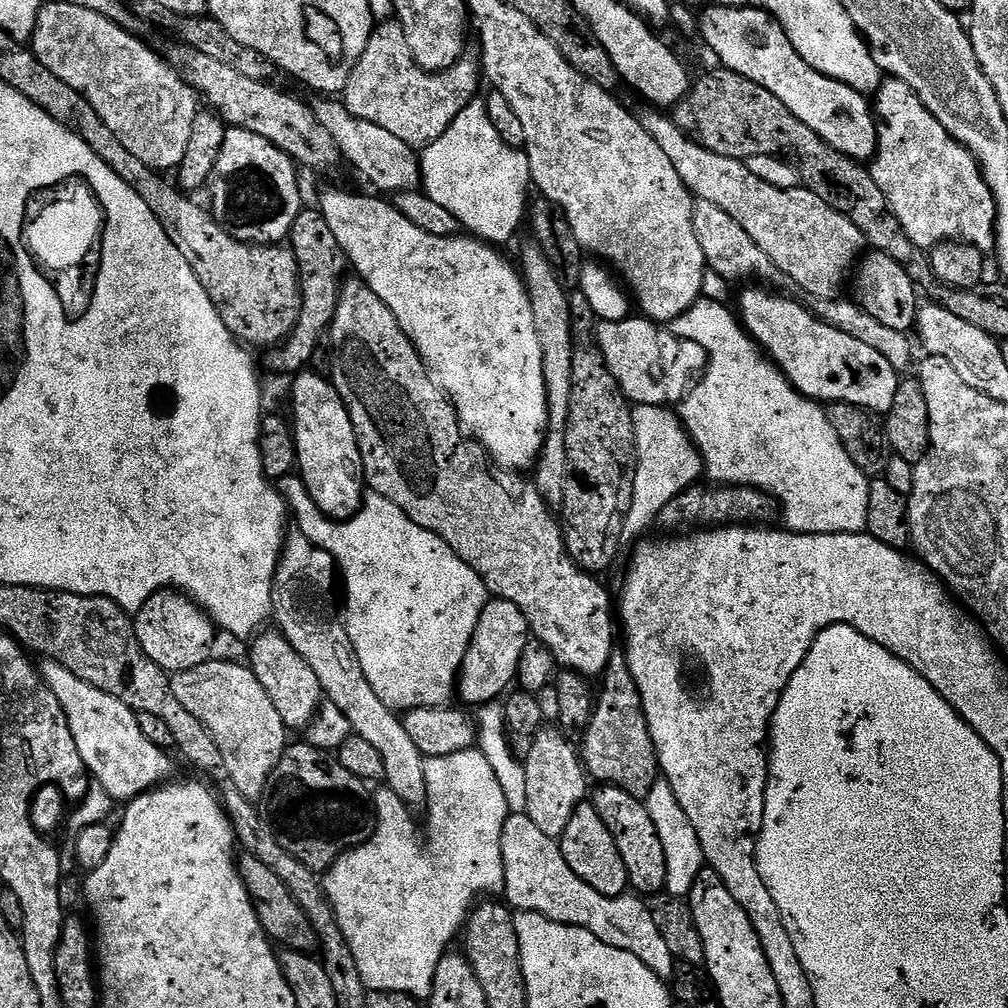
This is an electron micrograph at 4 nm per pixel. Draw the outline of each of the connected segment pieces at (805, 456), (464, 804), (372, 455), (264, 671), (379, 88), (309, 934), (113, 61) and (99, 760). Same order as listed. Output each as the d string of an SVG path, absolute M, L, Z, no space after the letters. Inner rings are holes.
M705 271L703 278L703 290L701 298L696 301L694 306L690 306L690 310L686 310L679 316L677 320L671 321L670 331L675 336L680 336L683 340L690 342L698 342L698 346L702 346L702 350L706 350L708 355L708 366L704 369L701 377L697 380L695 386L691 388L688 395L680 401L678 405L678 415L680 421L684 424L684 428L690 434L690 438L696 444L696 448L700 451L700 458L704 461L703 475L709 476L709 481L715 482L720 486L731 486L740 484L744 488L757 488L768 493L773 500L777 501L782 509L782 520L786 525L787 531L805 532L806 534L838 534L839 532L859 532L863 533L868 527L866 522L866 502L868 501L868 485L869 477L865 476L862 470L858 470L858 466L854 466L854 462L850 458L850 454L846 454L846 450L842 446L842 442L838 438L838 434L834 434L834 426L830 426L827 411L817 401L812 400L809 396L803 396L791 382L784 377L779 368L764 355L759 344L748 335L748 331L744 329L744 325L740 323L737 313L727 308L726 303L730 298L731 285L729 281L723 279L720 275L711 271Z
M469 750L458 754L427 757L424 762L424 769L428 783L428 802L426 805L428 820L424 844L420 841L420 832L416 829L415 822L412 821L413 813L408 805L404 804L402 798L398 798L398 794L391 792L388 787L381 787L381 792L377 791L374 796L378 817L376 831L364 844L359 844L351 852L339 856L335 864L327 869L322 880L324 895L327 896L329 902L332 903L333 910L336 911L338 926L342 930L342 934L346 934L346 942L350 946L350 951L354 953L355 960L358 961L358 970L362 974L362 982L365 986L373 992L397 992L398 994L413 996L417 1002L427 1001L428 997L432 995L432 983L436 977L438 962L449 951L448 943L455 936L461 935L462 929L467 925L468 915L471 914L473 908L485 898L496 898L503 893L506 870L502 866L502 830L505 829L505 822L510 815L501 783L495 777L490 762L486 762L486 758L479 751Z
M348 278L343 281L340 290L340 301L332 319L330 335L332 337L332 371L330 379L350 414L350 422L354 426L354 434L358 438L358 450L362 454L365 485L375 495L394 502L394 506L398 506L398 510L402 510L405 516L409 516L414 522L418 522L418 526L438 534L438 538L442 538L442 542L446 542L446 546L450 546L450 550L454 550L454 554L458 554L458 558L462 558L462 562L466 562L466 566L470 566L480 575L482 582L495 599L514 602L514 606L518 606L518 610L522 610L531 635L548 647L550 654L554 654L556 663L561 669L575 672L577 676L585 678L593 678L592 676L596 676L596 678L603 677L614 651L614 645L612 645L614 596L613 593L611 596L596 581L599 579L593 573L584 572L572 560L571 554L568 553L567 546L564 544L564 533L561 531L561 525L547 502L535 490L529 490L525 496L520 496L515 500L508 493L507 486L502 481L495 480L488 473L490 460L484 449L480 447L477 441L466 438L460 427L460 421L456 418L456 408L451 400L445 396L443 388L440 388L435 380L428 375L428 370L425 368L424 360L418 354L418 350L398 326L398 318L394 318L394 314L390 314L390 306L386 306L386 302L382 302L382 298L378 298L378 294L374 294L374 290L370 290L364 280Z
M264 630L251 641L252 660L250 667L252 673L262 682L262 690L270 694L270 702L274 702L282 722L290 730L307 729L317 714L322 703L322 693L318 678L314 678L314 670L306 666L302 654L290 646L288 639L278 630Z
M389 18L373 27L370 42L366 42L366 50L362 50L362 58L358 58L358 66L354 66L350 82L346 82L342 102L350 110L350 114L366 122L374 122L374 126L382 126L382 130L390 130L390 134L402 138L402 142L406 142L411 148L423 150L442 138L450 122L454 122L461 110L477 99L476 91L480 88L480 80L482 84L482 64L479 59L461 58L456 64L440 72L428 72L417 67L406 44L400 21Z
M241 851L236 856L236 869L250 894L252 905L256 908L258 922L273 945L289 952L315 953L318 941L314 926L310 926L310 918L306 918L302 906L294 902L294 894L286 890L286 882L282 882L282 878L278 878L278 874L270 870L270 866L265 866L260 859L254 858L254 854L246 851Z
M67 2L60 4L45 3L41 7L38 18L36 19L36 29L32 32L30 47L32 52L38 58L38 62L42 62L42 66L46 66L46 70L50 70L50 74L55 74L57 78L62 78L62 82L66 82L66 86L71 86L74 90L78 90L78 94L82 94L82 98L86 98L86 102L90 102L90 106L94 106L94 111L98 114L98 118L102 118L102 122L106 122L106 126L110 126L111 132L117 136L118 142L122 142L122 146L126 146L126 150L130 150L130 154L134 154L134 158L146 162L146 166L157 170L168 170L164 168L179 169L182 158L186 158L186 146L190 142L190 130L194 130L194 118L198 111L198 97L194 89L186 83L163 55L160 56L148 44L140 41L141 37L135 32L128 32L122 26L112 24L110 18L102 18L102 14L94 14L94 10L82 10L82 6L70 6Z
M45 659L43 663L39 665L40 674L48 689L58 698L66 714L66 722L70 722L70 734L74 734L78 754L82 754L82 762L88 767L89 777L100 784L106 794L112 796L116 802L127 802L135 796L141 796L143 792L161 787L171 777L168 776L172 772L172 760L168 757L171 755L165 749L154 746L154 742L150 742L150 738L146 738L146 734L138 730L138 718L132 709L118 702L118 698L90 686L90 682L82 682L82 678L70 674L70 670L63 668L56 660Z

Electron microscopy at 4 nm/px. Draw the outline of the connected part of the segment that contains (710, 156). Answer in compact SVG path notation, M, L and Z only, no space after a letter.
M660 110L650 111L639 113L640 125L658 142L666 158L670 158L674 170L678 170L678 178L682 178L696 200L705 199L730 214L758 248L770 256L778 270L794 280L800 292L809 292L809 297L817 300L834 300L841 295L844 279L847 276L849 279L866 248L864 236L850 218L826 206L809 188L778 190L778 186L762 182L762 178L750 174L745 161L722 158L722 154L706 150L685 136L671 115L663 116L665 113Z

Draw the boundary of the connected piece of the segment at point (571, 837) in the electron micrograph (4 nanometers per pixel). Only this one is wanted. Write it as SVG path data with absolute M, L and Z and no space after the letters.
M583 802L577 806L558 843L562 858L566 858L566 866L570 866L586 886L598 890L603 896L623 896L629 891L626 862L622 862L622 854L618 854L618 842L614 834L606 830L606 822L598 818L598 810L592 803Z

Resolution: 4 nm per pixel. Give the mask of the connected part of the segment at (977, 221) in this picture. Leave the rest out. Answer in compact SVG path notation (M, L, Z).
M884 78L874 93L874 115L878 121L876 129L876 154L870 161L870 171L878 190L886 194L886 202L898 218L906 238L914 246L925 250L937 248L939 244L959 242L988 254L996 247L996 203L990 186L980 172L980 164L963 148L926 110L926 106L906 82L895 78Z

